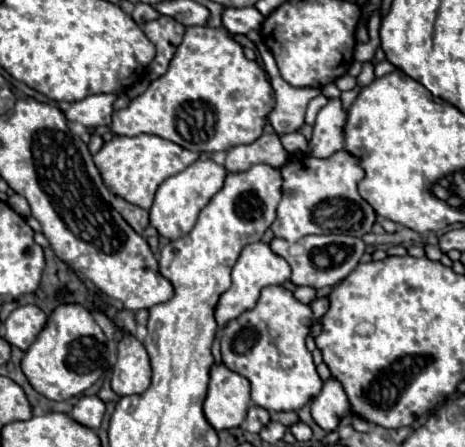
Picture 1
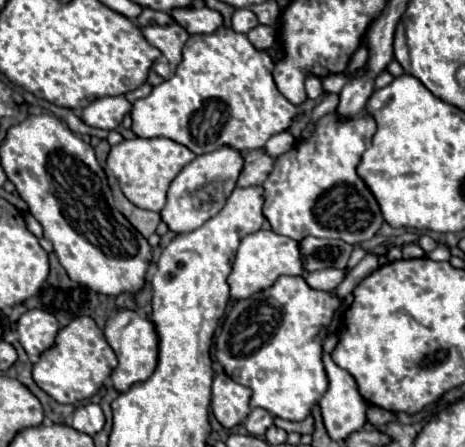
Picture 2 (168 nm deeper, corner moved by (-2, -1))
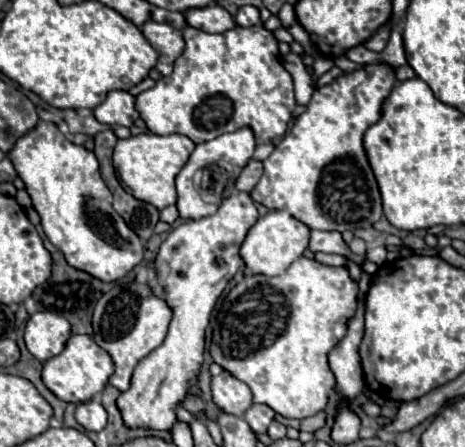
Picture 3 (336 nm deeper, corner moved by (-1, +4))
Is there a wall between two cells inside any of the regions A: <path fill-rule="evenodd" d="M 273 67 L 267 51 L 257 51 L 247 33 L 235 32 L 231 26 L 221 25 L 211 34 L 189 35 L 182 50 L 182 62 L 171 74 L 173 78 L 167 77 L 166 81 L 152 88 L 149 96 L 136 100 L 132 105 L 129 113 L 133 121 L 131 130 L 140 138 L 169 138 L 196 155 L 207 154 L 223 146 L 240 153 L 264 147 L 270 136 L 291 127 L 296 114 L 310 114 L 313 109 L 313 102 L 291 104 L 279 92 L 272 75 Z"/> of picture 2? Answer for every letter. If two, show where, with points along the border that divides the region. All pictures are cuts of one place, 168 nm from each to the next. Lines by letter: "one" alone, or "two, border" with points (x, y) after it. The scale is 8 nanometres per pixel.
A: one

